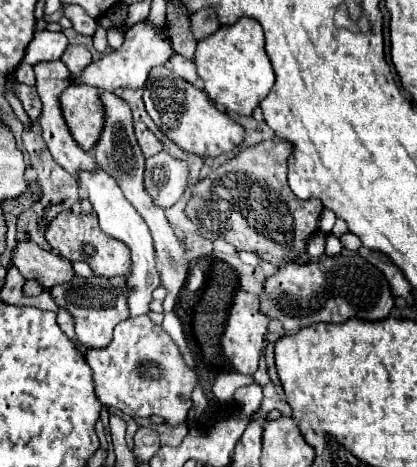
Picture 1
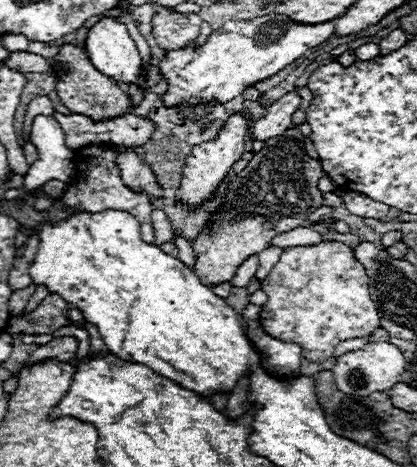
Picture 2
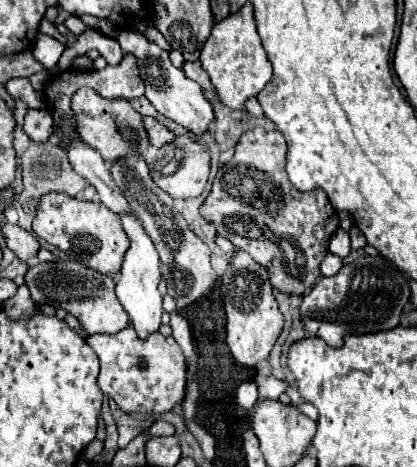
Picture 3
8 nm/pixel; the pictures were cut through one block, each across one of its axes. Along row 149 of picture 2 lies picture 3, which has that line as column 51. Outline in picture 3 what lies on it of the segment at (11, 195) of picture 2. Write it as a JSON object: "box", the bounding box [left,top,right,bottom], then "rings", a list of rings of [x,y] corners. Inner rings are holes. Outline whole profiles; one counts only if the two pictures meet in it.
{"box":[32,34,66,70],"rings":[[[38,34],[38,36],[36,36],[36,44],[34,44],[34,48],[32,48],[32,54],[34,54],[34,58],[36,58],[40,64],[44,64],[46,70],[50,70],[50,68],[54,68],[54,66],[58,64],[64,48],[66,48],[66,46],[64,46],[62,42],[58,42],[56,38],[46,36],[46,34]]]}

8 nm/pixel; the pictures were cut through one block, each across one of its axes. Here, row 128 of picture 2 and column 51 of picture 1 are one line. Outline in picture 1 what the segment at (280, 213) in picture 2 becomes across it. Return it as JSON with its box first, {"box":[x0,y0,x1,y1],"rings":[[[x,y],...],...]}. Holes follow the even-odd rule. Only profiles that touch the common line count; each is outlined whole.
{"box":[50,274,130,348],"rings":[[[74,274],[74,278],[68,284],[52,286],[50,296],[58,304],[58,308],[66,308],[74,316],[76,338],[78,338],[78,342],[82,342],[88,348],[104,348],[104,344],[110,344],[114,326],[130,316],[126,298],[124,298],[120,286],[116,286],[114,280],[104,278],[104,276],[84,278],[84,276]]]}

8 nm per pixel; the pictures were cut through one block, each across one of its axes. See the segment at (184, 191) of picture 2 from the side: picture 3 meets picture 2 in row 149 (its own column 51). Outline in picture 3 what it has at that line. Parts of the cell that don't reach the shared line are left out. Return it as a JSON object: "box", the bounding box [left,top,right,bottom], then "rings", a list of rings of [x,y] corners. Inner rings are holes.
{"box":[32,192,128,274],"rings":[[[50,192],[40,200],[32,230],[38,238],[60,248],[68,258],[78,260],[100,274],[120,272],[120,260],[128,250],[128,236],[122,232],[120,220],[114,212],[100,202],[86,202],[58,192]]]}

